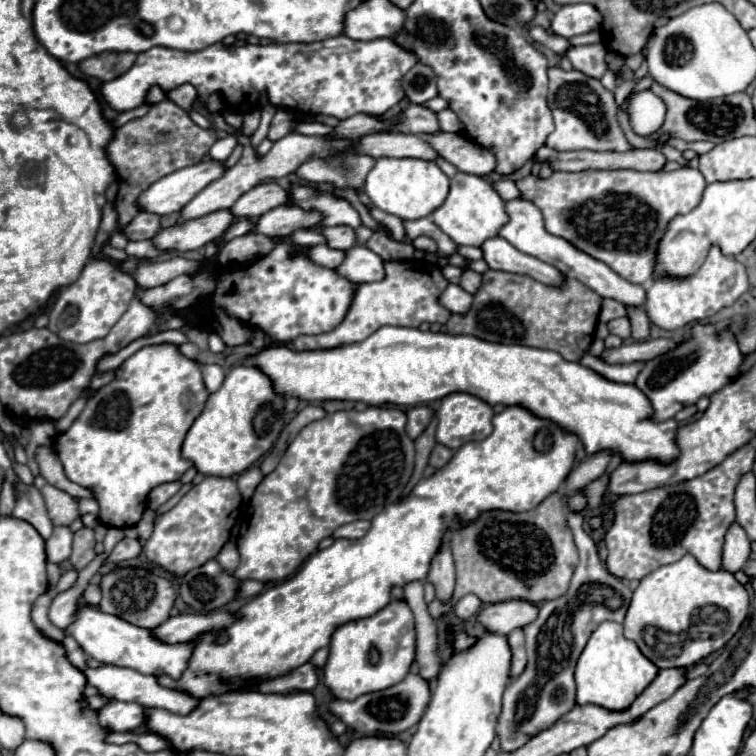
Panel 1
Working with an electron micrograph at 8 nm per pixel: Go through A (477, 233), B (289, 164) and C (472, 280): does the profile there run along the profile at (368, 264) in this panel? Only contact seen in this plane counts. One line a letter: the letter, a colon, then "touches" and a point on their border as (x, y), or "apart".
A: apart
B: apart
C: apart

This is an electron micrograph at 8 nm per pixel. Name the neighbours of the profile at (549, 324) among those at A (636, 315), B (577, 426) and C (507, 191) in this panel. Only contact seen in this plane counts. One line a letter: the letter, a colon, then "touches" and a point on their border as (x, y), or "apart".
A: apart
B: touches (513, 343)
C: apart

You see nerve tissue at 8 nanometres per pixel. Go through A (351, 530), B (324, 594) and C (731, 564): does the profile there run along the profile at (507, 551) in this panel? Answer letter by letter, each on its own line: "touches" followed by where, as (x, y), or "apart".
A: apart
B: touches (504, 511)
C: apart

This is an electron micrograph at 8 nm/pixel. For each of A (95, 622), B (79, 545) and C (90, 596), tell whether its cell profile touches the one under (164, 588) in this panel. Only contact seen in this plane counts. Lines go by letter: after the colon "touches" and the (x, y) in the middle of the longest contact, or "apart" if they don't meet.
A: touches (124, 619)
B: apart
C: touches (101, 595)

